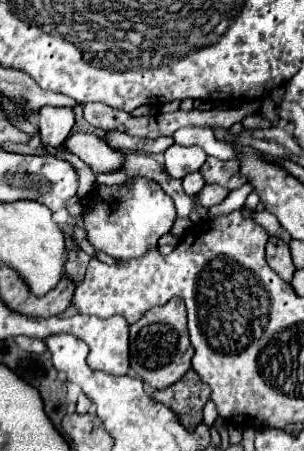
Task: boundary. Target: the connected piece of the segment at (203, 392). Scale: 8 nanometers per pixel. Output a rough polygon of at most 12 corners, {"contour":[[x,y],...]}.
{"contour":[[193,370],[151,392],[189,432],[201,424],[209,386]]}

